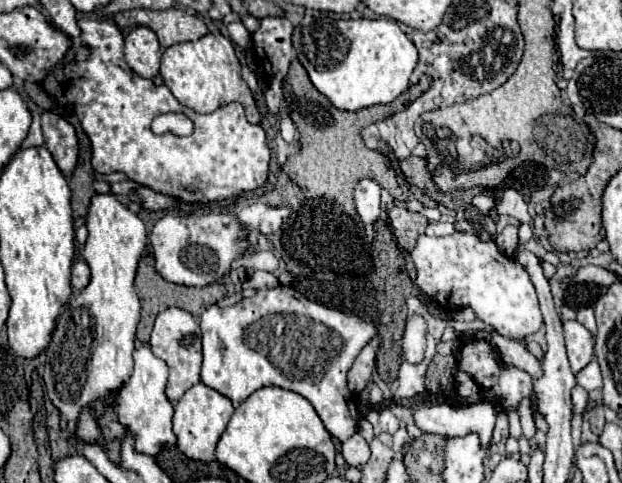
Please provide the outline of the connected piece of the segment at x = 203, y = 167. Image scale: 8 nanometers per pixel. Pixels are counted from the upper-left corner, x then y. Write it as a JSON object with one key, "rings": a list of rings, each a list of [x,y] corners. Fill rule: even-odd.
{"rings":[[[79,19],[81,35],[71,39],[73,47],[65,53],[65,57],[57,63],[55,69],[41,81],[45,93],[65,109],[71,109],[87,133],[91,141],[93,153],[93,169],[99,173],[125,173],[127,179],[149,187],[153,191],[171,195],[179,201],[187,203],[209,203],[235,197],[243,191],[253,191],[267,181],[269,173],[269,159],[271,151],[265,143],[265,131],[261,125],[253,125],[245,119],[241,103],[229,103],[219,107],[209,115],[199,115],[187,107],[183,107],[165,85],[155,85],[151,79],[139,77],[123,57],[123,35],[121,31],[107,23],[107,21],[93,21],[93,19]],[[79,47],[87,47],[91,53],[85,61],[77,61]],[[163,113],[185,113],[193,123],[195,131],[189,137],[175,137],[175,135],[153,135],[151,121]]]}

